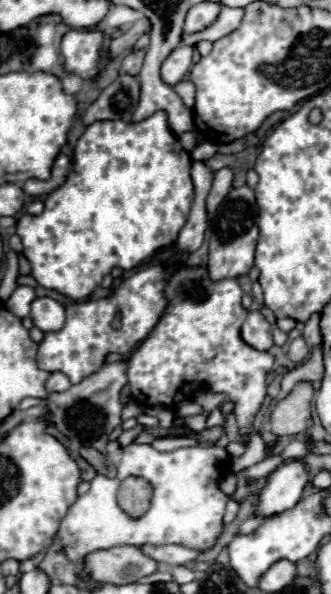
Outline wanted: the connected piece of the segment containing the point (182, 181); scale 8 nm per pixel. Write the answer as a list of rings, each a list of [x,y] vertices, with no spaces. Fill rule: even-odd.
[[[158,110],[154,112],[152,116],[140,120],[140,122],[94,122],[92,126],[88,126],[84,130],[84,134],[80,136],[78,144],[76,144],[76,150],[74,150],[74,168],[68,176],[68,180],[56,188],[46,200],[44,200],[44,212],[40,216],[30,216],[30,214],[24,214],[16,226],[16,234],[20,236],[22,240],[22,246],[24,246],[24,256],[28,258],[30,266],[32,266],[32,276],[36,278],[36,282],[48,290],[56,290],[72,300],[84,300],[92,294],[94,288],[98,288],[102,284],[102,278],[106,274],[110,274],[110,270],[114,266],[120,266],[122,270],[132,270],[132,268],[138,268],[138,264],[152,256],[156,250],[160,248],[166,248],[166,246],[172,246],[176,242],[176,236],[178,236],[178,230],[184,226],[186,218],[188,218],[188,212],[190,212],[190,206],[192,206],[192,198],[194,198],[194,186],[192,186],[192,180],[190,180],[190,166],[192,166],[192,158],[190,154],[182,148],[182,144],[178,142],[176,134],[170,130],[168,126],[168,118],[166,118],[166,112]]]

